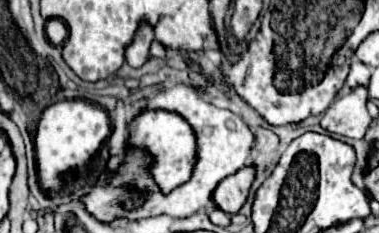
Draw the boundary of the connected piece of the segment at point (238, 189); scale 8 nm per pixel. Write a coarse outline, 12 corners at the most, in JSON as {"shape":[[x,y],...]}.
{"shape":[[244,166],[214,190],[214,202],[228,214],[240,212],[256,176]]}

